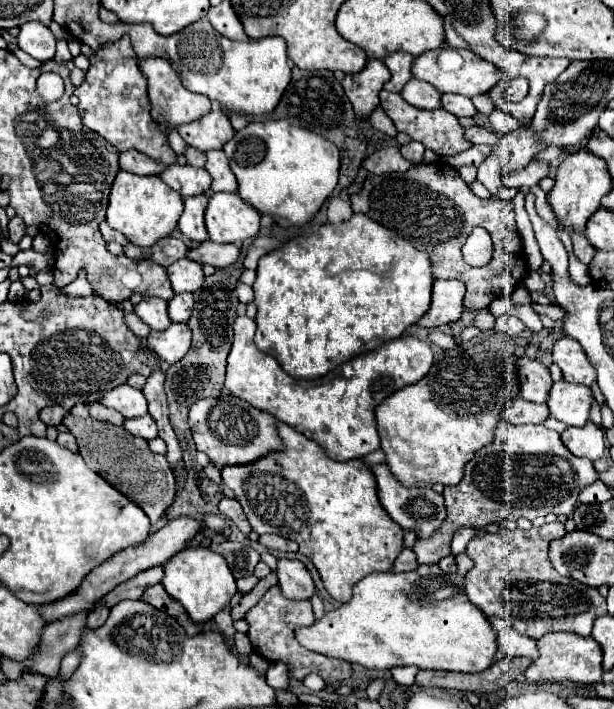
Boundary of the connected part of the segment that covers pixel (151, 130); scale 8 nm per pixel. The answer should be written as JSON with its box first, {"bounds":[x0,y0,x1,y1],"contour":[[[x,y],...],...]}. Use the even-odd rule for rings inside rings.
{"bounds":[75,36,177,162],"contour":[[[123,36],[115,44],[105,44],[93,54],[91,66],[85,74],[85,82],[75,88],[75,96],[79,98],[77,110],[83,124],[103,136],[107,142],[111,142],[117,150],[135,148],[155,162],[177,162],[177,154],[167,144],[167,126],[155,124],[149,114],[151,106],[147,98],[147,80],[139,72],[139,60],[135,58],[127,36]]]}

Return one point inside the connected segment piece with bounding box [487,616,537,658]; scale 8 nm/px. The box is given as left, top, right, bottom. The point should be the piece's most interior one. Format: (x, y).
(511, 643)

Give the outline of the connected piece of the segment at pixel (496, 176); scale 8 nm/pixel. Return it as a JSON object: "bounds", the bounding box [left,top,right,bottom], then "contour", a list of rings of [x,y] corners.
{"bounds":[477,154,503,198],"contour":[[[491,154],[489,158],[485,158],[481,162],[481,166],[477,168],[477,180],[491,192],[493,198],[501,198],[497,192],[501,190],[503,182],[501,182],[501,172],[497,168],[497,154]]]}

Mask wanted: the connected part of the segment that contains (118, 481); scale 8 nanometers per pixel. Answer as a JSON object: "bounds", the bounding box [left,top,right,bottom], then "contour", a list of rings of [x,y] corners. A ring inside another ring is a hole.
{"bounds":[63,414,177,524],"contour":[[[69,414],[63,420],[63,424],[77,438],[79,454],[83,456],[87,466],[93,468],[93,472],[105,478],[121,494],[125,494],[131,502],[135,502],[149,516],[151,524],[157,524],[157,520],[165,514],[165,510],[171,506],[177,494],[177,484],[167,458],[153,454],[147,446],[147,440],[131,436],[127,434],[125,428],[113,426],[109,422],[101,422],[93,418],[83,420]]]}

